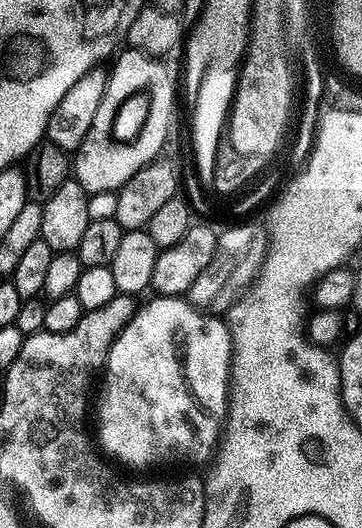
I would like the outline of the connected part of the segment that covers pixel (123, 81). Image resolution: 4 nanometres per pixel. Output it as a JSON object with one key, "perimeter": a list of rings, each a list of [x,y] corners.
{"perimeter":[[[131,48],[121,49],[115,55],[94,124],[90,124],[86,140],[82,140],[74,154],[75,181],[80,182],[89,195],[119,190],[126,180],[130,180],[130,176],[134,176],[134,172],[161,157],[160,149],[172,126],[178,90],[172,87],[172,78],[160,62],[163,61],[151,54]]]}

